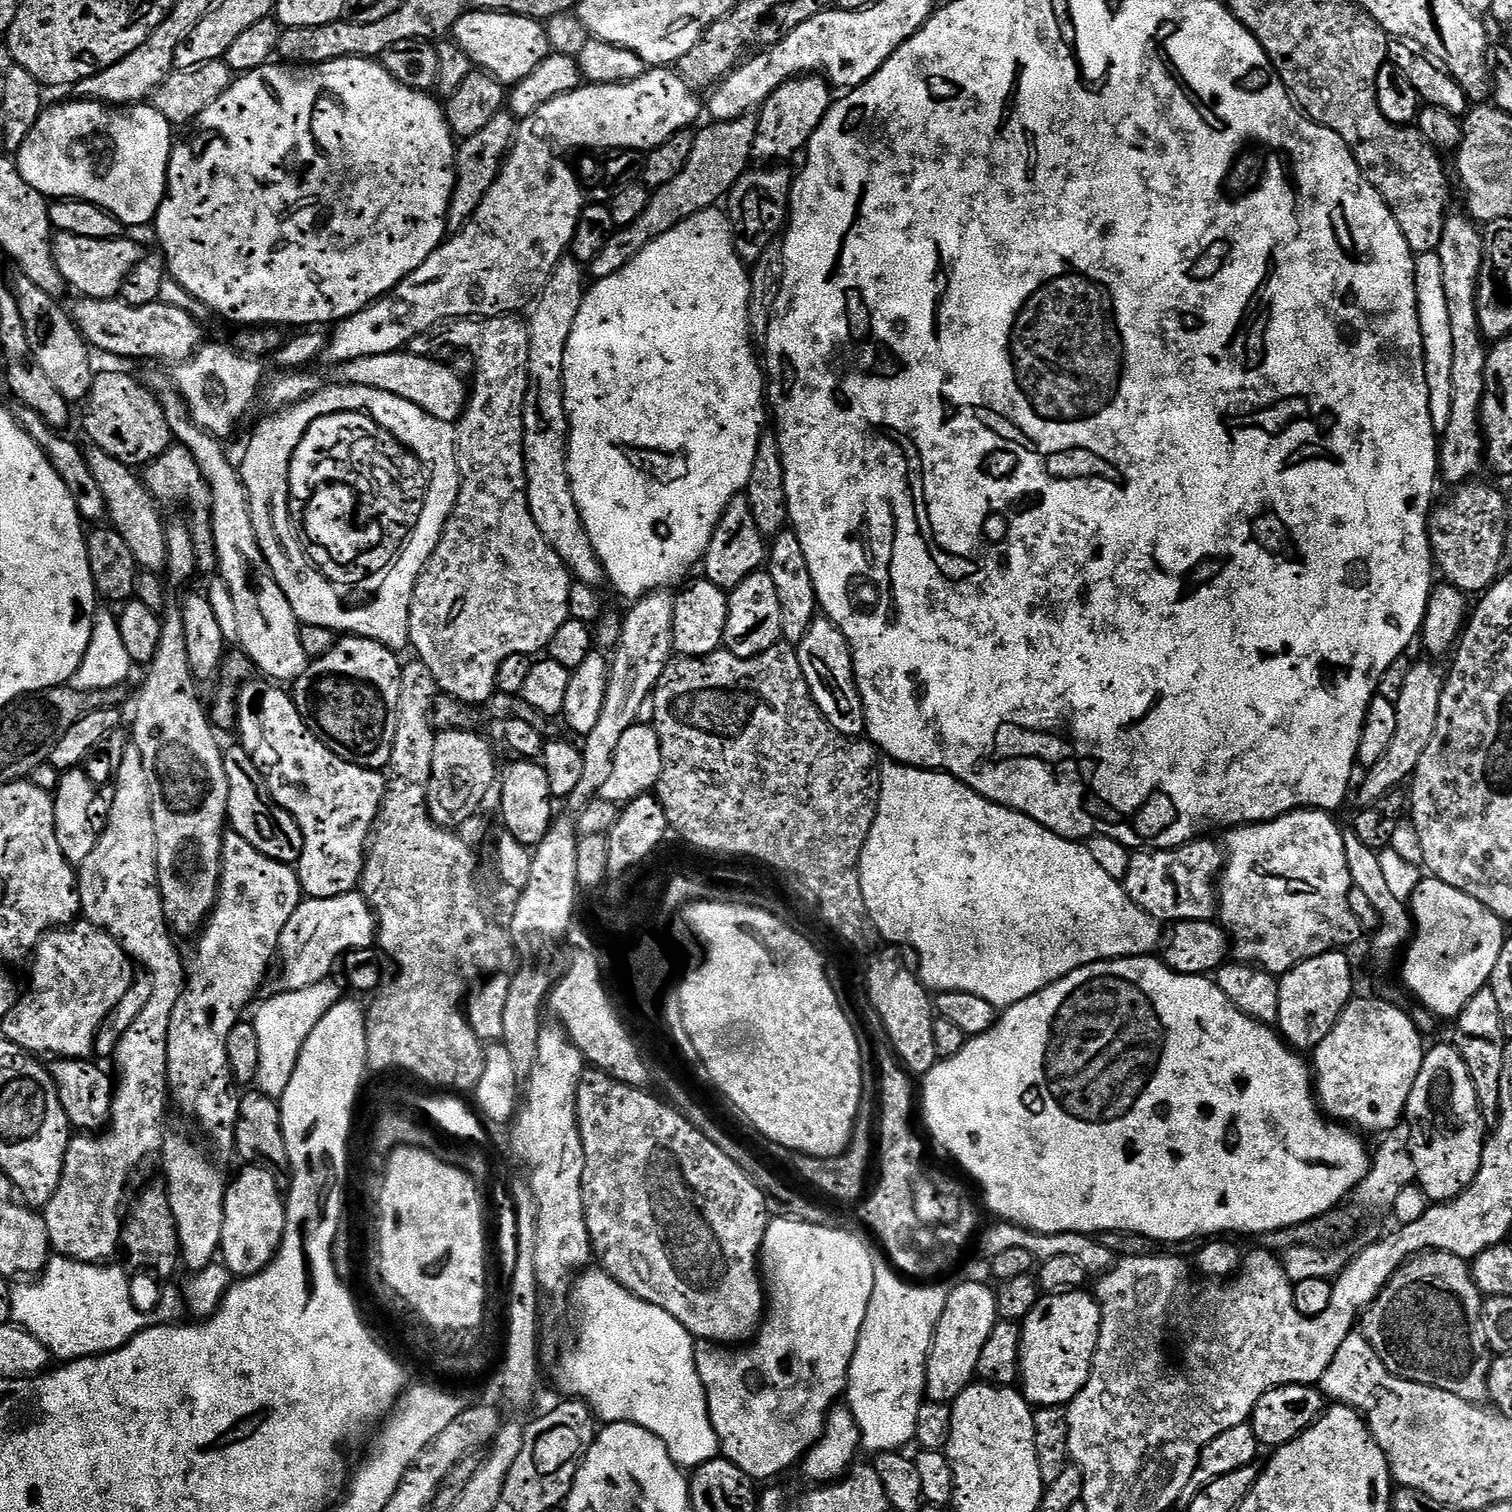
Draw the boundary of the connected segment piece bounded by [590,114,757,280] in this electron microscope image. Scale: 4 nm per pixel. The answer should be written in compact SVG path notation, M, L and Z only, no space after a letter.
M745 114L733 120L708 122L708 125L700 133L697 131L692 138L692 149L690 158L686 158L686 166L682 166L680 173L670 182L666 182L666 186L655 189L649 195L646 210L642 210L642 215L639 218L634 218L634 222L629 228L617 228L610 238L610 242L606 242L602 254L598 254L598 258L593 260L590 265L593 277L596 280L601 280L610 274L618 274L618 270L622 270L622 266L626 266L626 262L633 260L643 248L650 246L650 242L654 242L654 238L662 238L662 234L666 234L666 230L674 230L674 226L678 226L678 222L686 222L686 218L690 218L702 210L717 207L732 191L738 178L750 167L750 161L753 159L752 147L756 137L756 122L755 115Z

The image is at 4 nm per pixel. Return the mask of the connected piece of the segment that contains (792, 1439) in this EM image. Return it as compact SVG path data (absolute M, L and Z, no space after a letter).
M795 1218L769 1219L762 1255L758 1260L759 1267L766 1273L766 1311L754 1339L747 1346L725 1346L719 1342L701 1339L695 1341L696 1373L698 1378L702 1378L702 1386L706 1390L710 1422L720 1439L723 1459L734 1462L734 1466L746 1470L746 1474L757 1482L768 1480L771 1476L776 1476L779 1472L794 1467L795 1464L797 1467L801 1463L802 1457L811 1450L824 1432L824 1424L828 1421L828 1411L839 1401L836 1400L839 1396L841 1399L845 1395L848 1387L850 1362L858 1346L858 1334L862 1330L862 1322L866 1322L870 1294L874 1294L874 1266L877 1261L872 1257L871 1250L854 1233L836 1227L826 1224L807 1224Z

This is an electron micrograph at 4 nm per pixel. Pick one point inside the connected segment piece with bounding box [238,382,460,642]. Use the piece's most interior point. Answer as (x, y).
(312, 596)

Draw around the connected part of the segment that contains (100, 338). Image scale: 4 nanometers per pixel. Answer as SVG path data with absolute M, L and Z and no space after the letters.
M76 298L72 308L70 304L70 315L83 334L84 341L97 353L100 351L109 352L112 356L129 356L132 360L161 360L169 366L182 364L196 355L205 339L205 329L186 310L161 302L150 306L130 306L119 298Z

